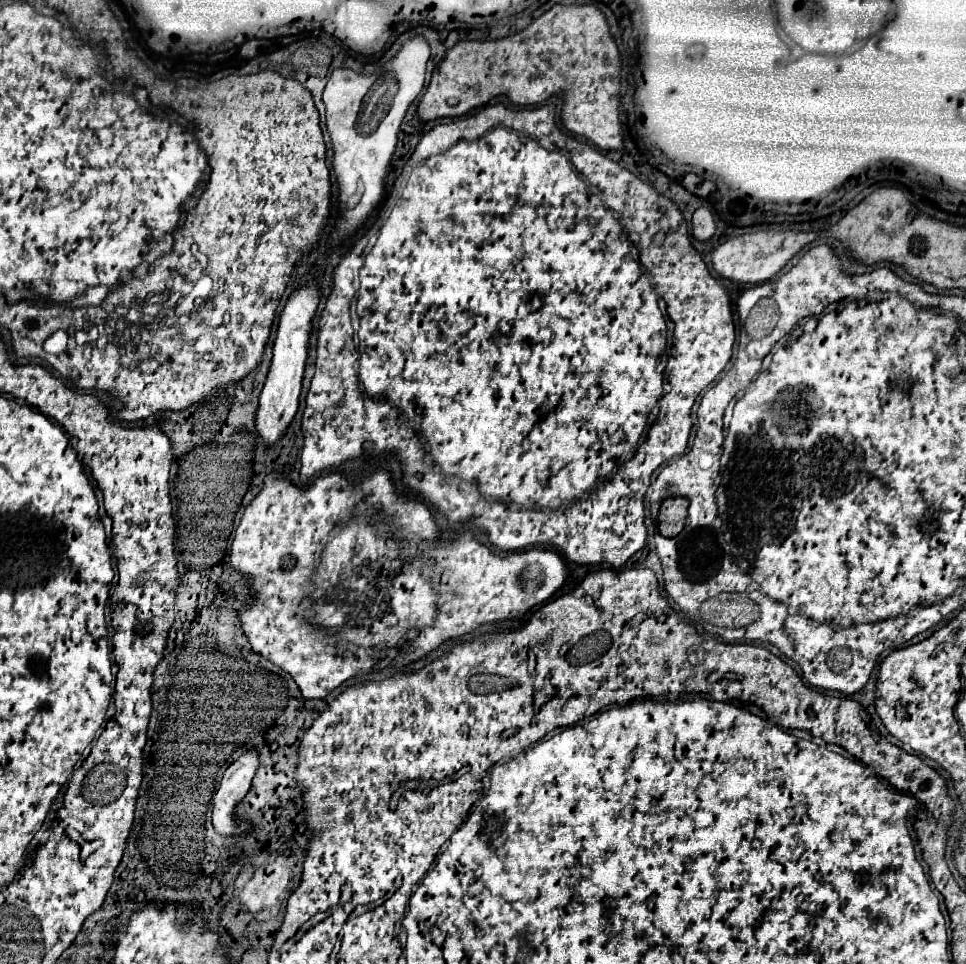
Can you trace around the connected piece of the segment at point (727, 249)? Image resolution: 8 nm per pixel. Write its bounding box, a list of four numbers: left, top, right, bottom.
[713,231,817,284]

